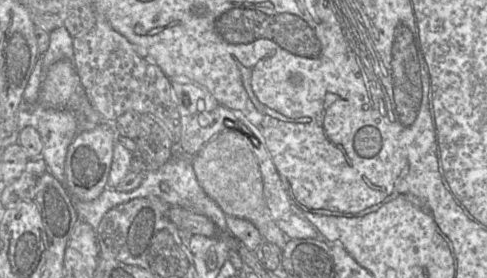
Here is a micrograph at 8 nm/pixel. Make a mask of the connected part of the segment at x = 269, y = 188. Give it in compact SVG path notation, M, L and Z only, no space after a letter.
M254 129L254 138L248 137L260 164L264 199L272 219L276 221L293 213L292 204L262 135Z

